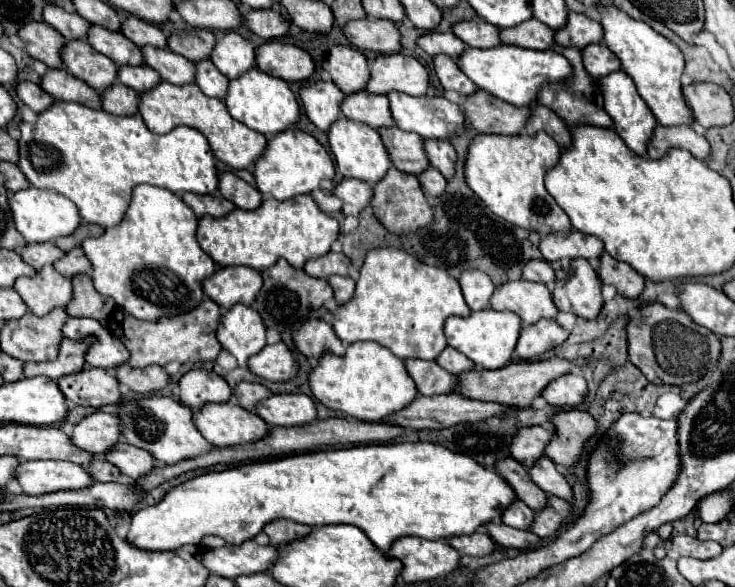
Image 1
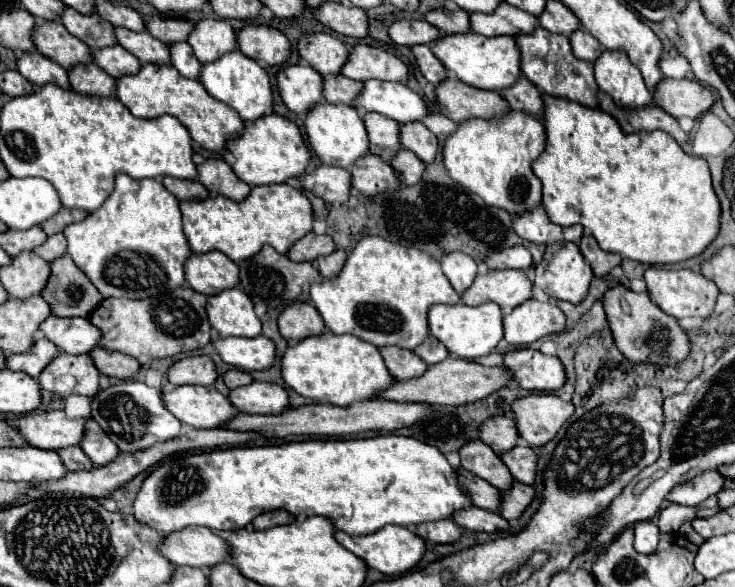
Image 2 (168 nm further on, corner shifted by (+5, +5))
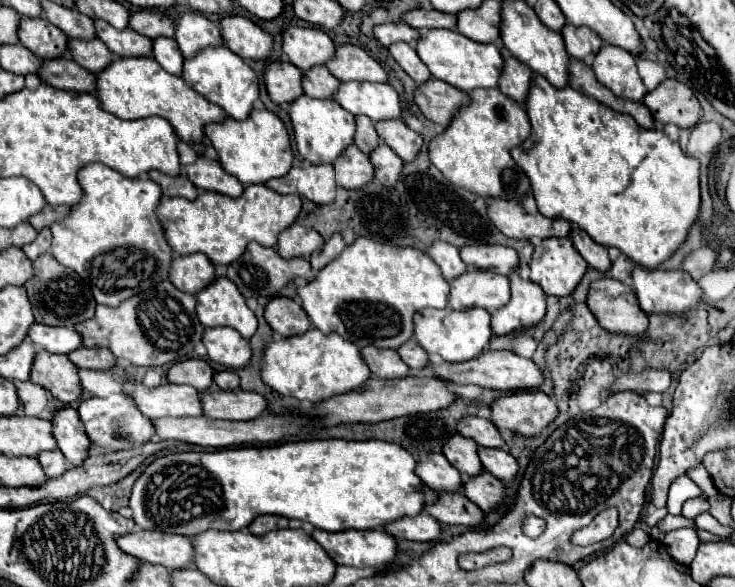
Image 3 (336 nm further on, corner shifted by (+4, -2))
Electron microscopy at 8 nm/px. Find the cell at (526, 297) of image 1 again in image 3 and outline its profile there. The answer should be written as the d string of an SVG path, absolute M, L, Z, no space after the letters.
M469 270L451 282L449 306L453 310L499 310L503 304L507 304L507 300L511 300L509 278L495 272Z

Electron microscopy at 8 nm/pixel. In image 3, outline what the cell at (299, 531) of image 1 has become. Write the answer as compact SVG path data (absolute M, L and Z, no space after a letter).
M265 514L265 516L259 516L251 522L249 526L249 532L251 534L267 534L271 530L277 530L277 528L289 528L289 518L285 516L275 516L275 514Z

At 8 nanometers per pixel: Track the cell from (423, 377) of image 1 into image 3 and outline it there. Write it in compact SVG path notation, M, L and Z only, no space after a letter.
M363 348L361 350L365 362L369 364L373 376L384 380L399 379L409 376L407 364L399 360L395 350L379 350L379 348Z

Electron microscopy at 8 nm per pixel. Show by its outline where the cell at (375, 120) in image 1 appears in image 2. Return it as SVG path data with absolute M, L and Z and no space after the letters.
M338 73L338 75L324 77L322 95L328 103L346 103L346 105L350 105L350 101L354 101L354 97L358 95L358 89L362 89L360 81L352 81L352 79L342 77Z

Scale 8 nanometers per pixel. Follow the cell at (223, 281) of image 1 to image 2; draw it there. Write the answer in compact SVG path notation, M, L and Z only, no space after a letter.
M218 251L190 255L184 263L184 279L194 291L198 291L202 295L216 295L222 289L238 285L238 265L234 261L230 261L224 253L218 253Z

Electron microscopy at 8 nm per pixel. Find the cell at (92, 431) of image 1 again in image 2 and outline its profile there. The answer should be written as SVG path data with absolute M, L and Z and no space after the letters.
M40 411L12 419L10 425L20 431L26 445L38 449L62 449L78 445L86 419L72 419L64 411Z

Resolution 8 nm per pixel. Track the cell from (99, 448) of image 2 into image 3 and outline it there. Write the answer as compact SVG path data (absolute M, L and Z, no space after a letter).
M63 408L53 418L53 436L59 442L59 450L65 454L65 458L79 466L89 456L91 440L87 440L87 434L83 432L83 422L79 420L77 410Z

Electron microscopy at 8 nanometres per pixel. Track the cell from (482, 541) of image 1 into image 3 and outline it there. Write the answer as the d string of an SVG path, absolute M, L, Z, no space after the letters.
M427 512L413 516L413 518L401 518L385 526L391 536L399 540L413 540L413 542L435 542L441 536L441 526L439 522L429 516Z

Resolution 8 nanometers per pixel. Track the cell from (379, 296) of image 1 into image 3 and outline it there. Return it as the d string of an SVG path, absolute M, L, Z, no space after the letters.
M357 238L347 246L341 256L327 264L313 282L301 286L297 294L303 300L303 310L311 318L313 326L325 334L339 334L353 342L357 348L375 346L397 350L401 344L413 338L413 316L421 308L447 308L449 284L439 272L439 266L417 248L399 248L391 244L379 244L369 238Z

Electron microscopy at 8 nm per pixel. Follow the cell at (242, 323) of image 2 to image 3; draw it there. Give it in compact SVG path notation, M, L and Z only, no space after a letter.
M219 276L211 288L207 286L197 294L197 318L205 328L229 326L247 340L257 332L255 314L235 284L225 276Z

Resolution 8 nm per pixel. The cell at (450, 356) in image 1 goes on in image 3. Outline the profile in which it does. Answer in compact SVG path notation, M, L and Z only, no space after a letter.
M415 340L405 342L399 350L399 356L403 358L403 362L411 368L411 370L423 370L429 364L429 356L427 352L423 352L423 348L419 348L419 344L415 344Z

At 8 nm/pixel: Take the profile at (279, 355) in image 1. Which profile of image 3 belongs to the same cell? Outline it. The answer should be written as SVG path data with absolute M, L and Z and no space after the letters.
M207 328L203 344L213 362L225 368L243 368L251 362L251 344L231 328Z

